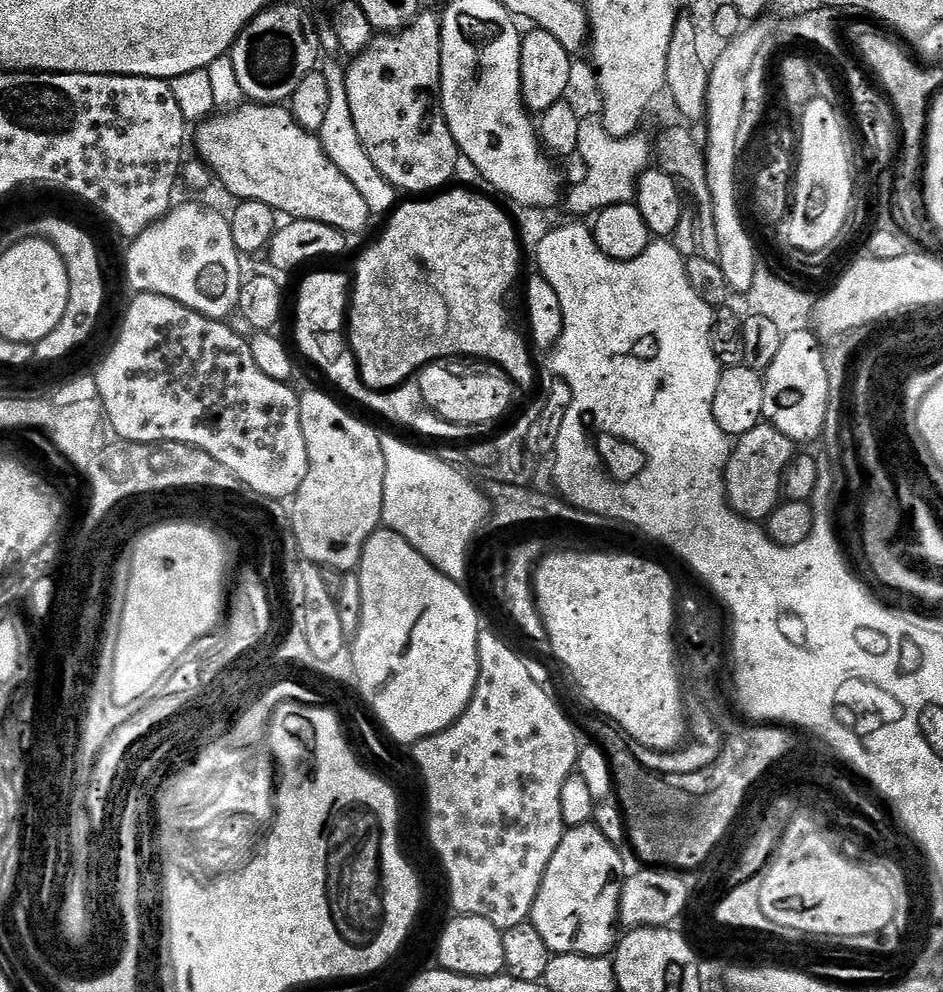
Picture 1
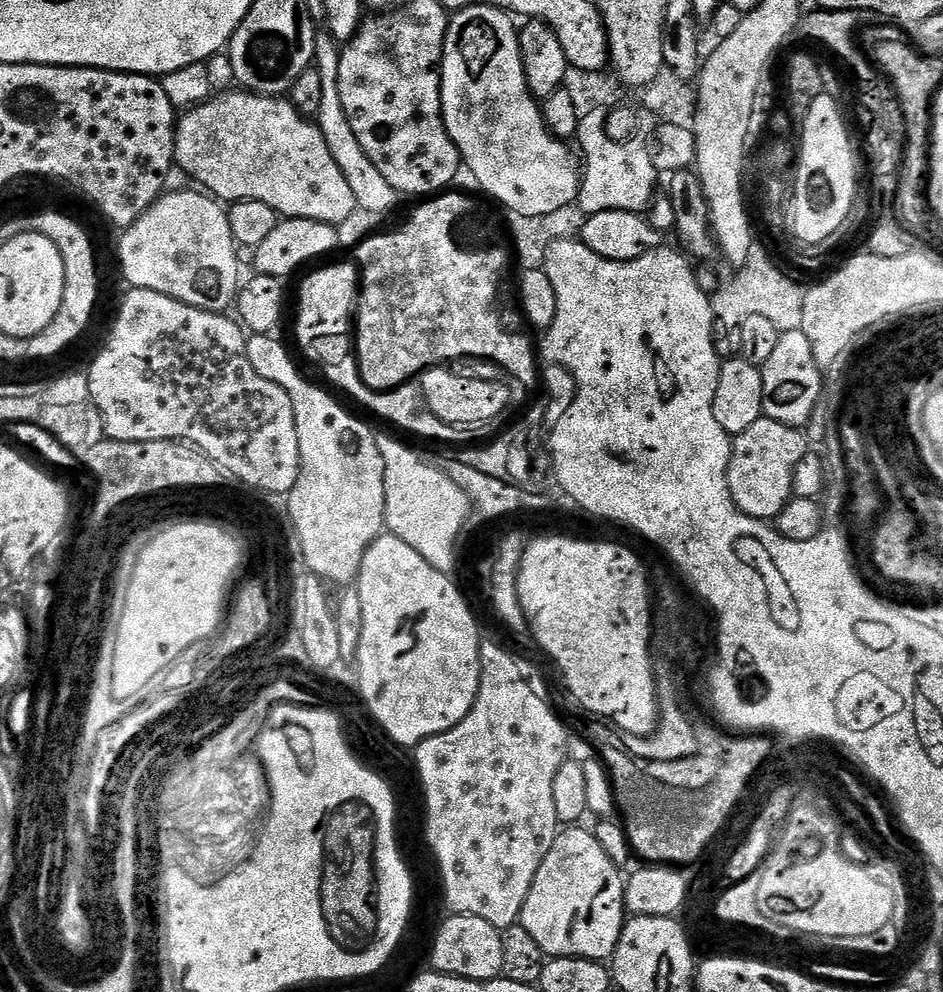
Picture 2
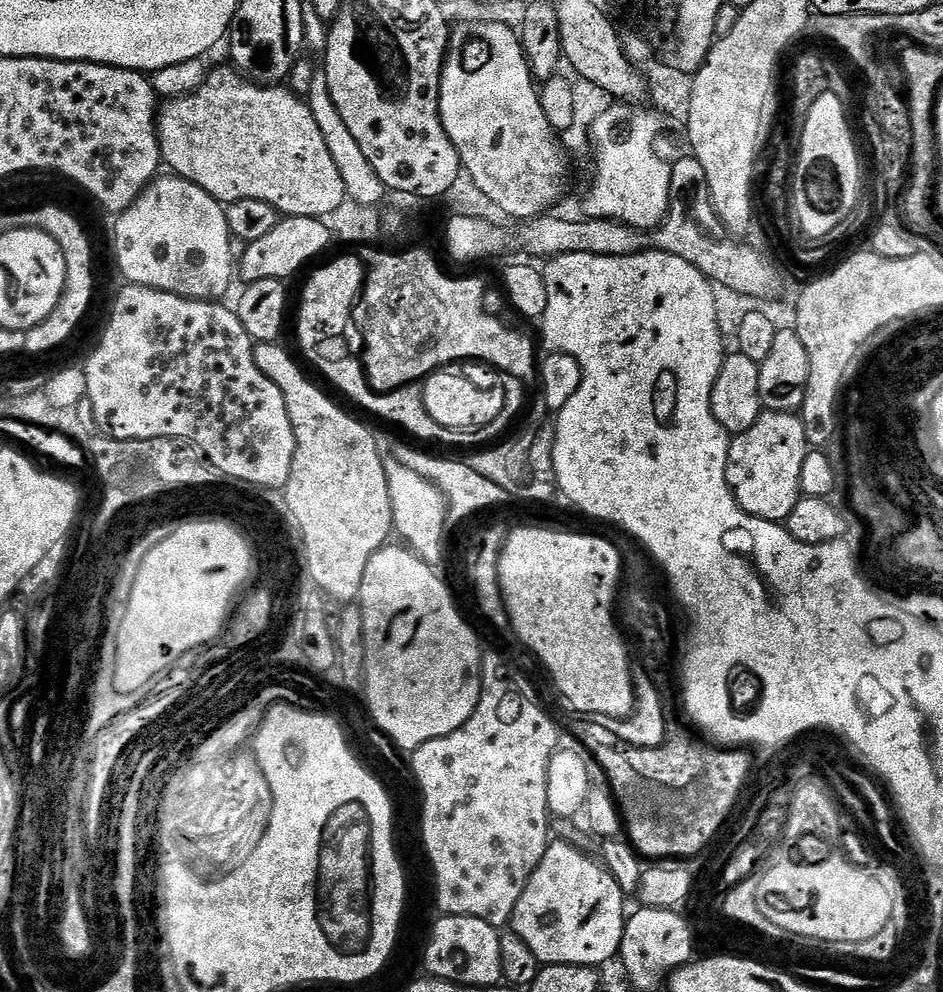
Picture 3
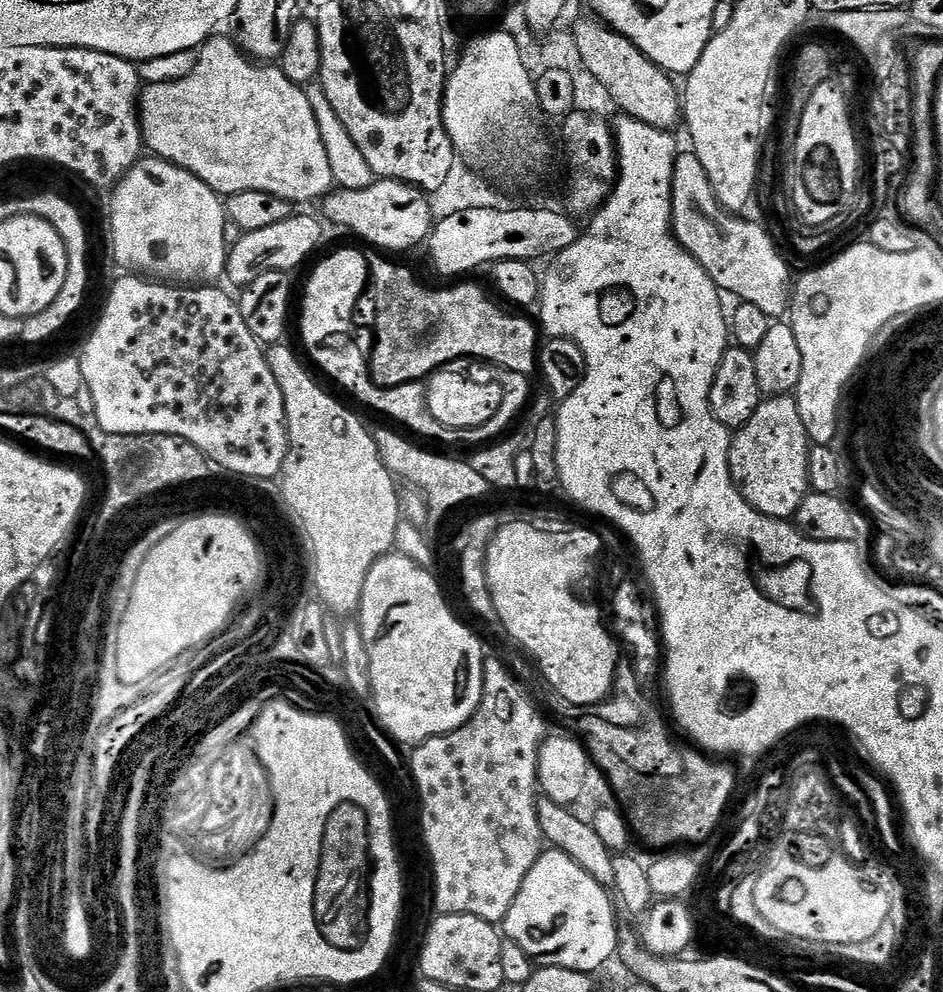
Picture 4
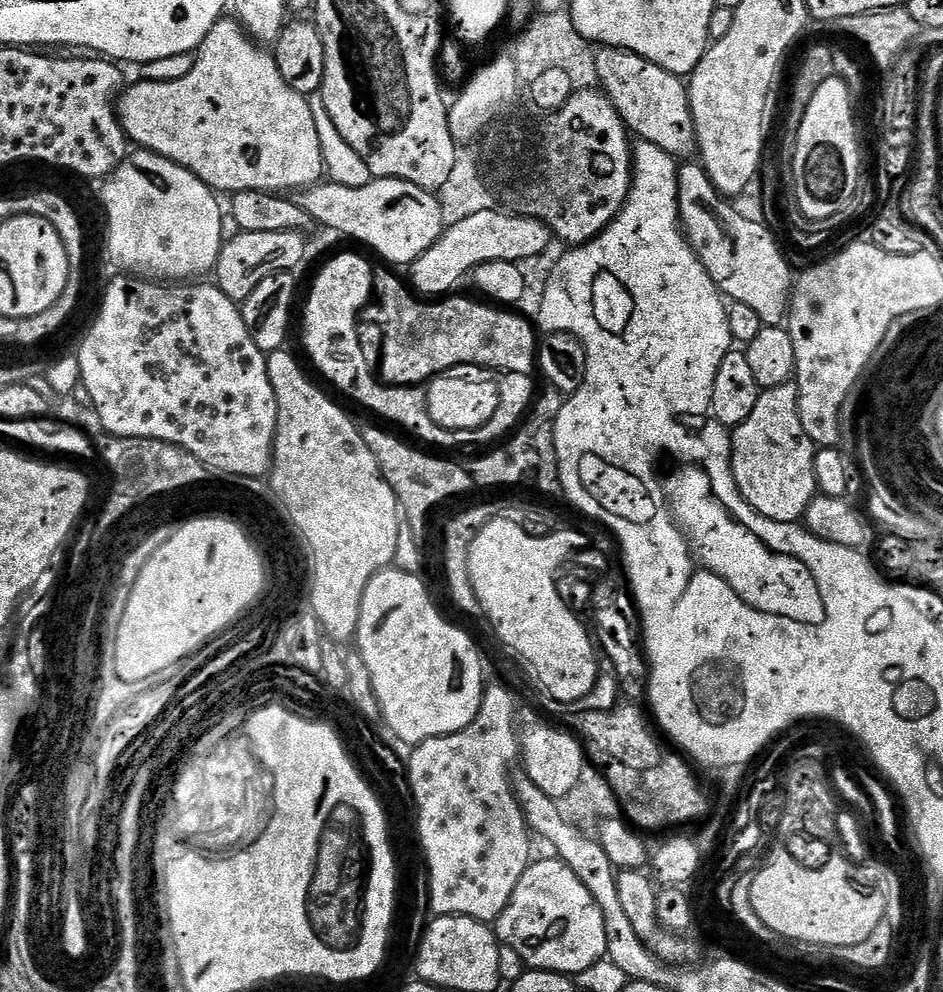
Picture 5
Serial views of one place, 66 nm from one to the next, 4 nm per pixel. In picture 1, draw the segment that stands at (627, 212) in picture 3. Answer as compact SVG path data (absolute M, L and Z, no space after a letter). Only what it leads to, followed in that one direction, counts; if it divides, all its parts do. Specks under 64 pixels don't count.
M597 115L580 120L576 151L579 159L582 158L584 174L569 194L567 191L564 206L578 218L584 218L580 216L586 214L595 215L610 206L631 203L635 199L636 182L649 167L652 158L650 142L648 144L642 134L614 139L603 130L602 121Z

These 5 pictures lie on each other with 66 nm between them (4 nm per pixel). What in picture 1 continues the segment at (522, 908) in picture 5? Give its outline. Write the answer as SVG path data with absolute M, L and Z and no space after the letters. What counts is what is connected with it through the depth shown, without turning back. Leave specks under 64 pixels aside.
M591 822L565 831L554 858L550 858L550 866L546 866L530 917L534 930L538 930L553 954L608 956L613 951L618 940L620 871L624 868L620 851Z

